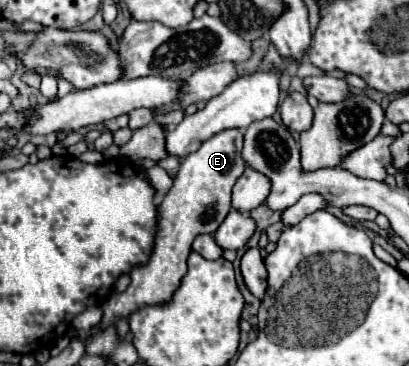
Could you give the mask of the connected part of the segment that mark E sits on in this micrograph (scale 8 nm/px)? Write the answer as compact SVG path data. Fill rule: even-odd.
M232 128L214 134L194 154L184 158L174 176L174 186L168 190L162 204L158 206L152 252L146 264L136 264L130 270L132 278L130 286L122 294L112 294L104 302L104 318L100 322L102 328L114 324L122 316L130 316L142 306L162 304L172 298L182 276L186 274L186 258L192 250L194 238L198 234L214 234L232 208L230 206L232 186L246 168L240 152L242 152L242 132L238 128Z

